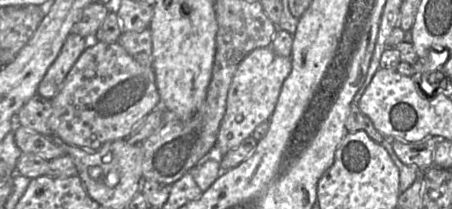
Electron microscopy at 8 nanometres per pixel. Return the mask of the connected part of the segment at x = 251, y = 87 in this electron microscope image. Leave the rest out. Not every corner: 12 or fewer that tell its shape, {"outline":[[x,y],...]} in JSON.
{"outline":[[257,48],[228,90],[223,155],[270,120],[291,57]]}

